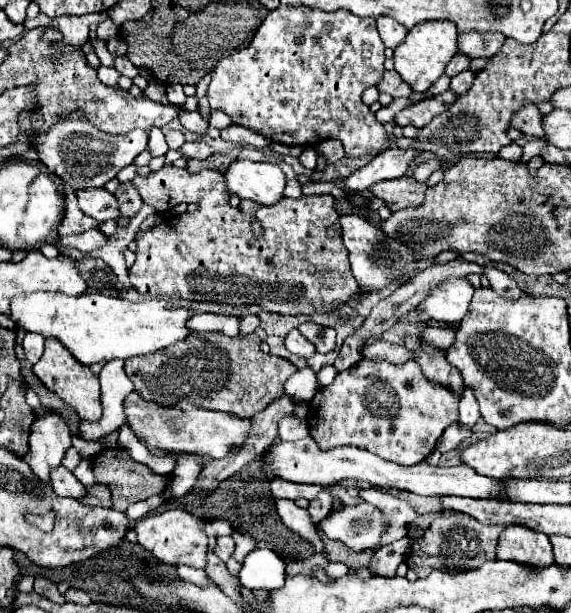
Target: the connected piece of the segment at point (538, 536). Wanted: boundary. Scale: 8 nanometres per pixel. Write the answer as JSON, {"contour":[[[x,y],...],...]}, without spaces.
{"contour":[[[506,526],[500,534],[498,560],[520,562],[524,566],[550,566],[554,564],[550,540],[542,532],[534,532],[526,526]]]}

